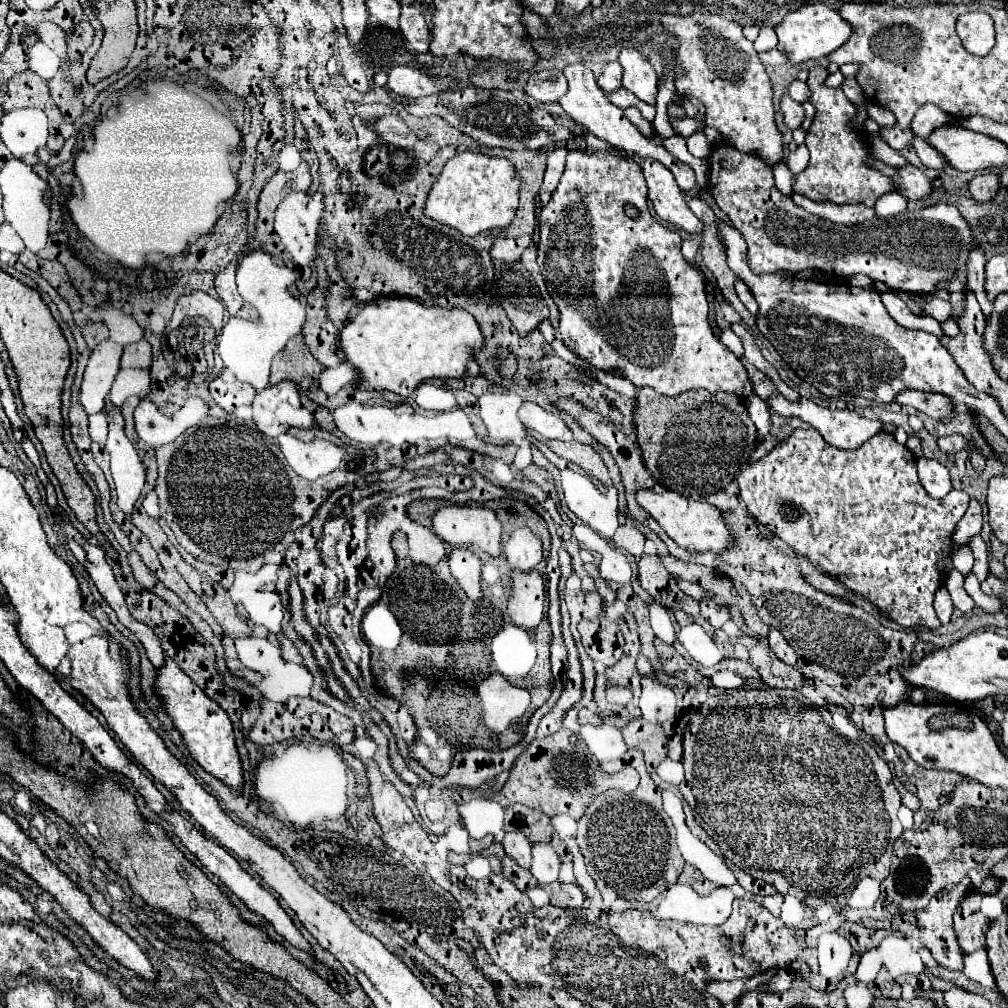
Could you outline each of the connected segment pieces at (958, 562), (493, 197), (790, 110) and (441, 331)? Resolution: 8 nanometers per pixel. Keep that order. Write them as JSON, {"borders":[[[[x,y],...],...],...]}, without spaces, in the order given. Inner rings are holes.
{"borders":[[[[962,547],[958,553],[952,555],[952,559],[954,559],[954,569],[958,569],[964,577],[970,575],[970,569],[972,569],[972,553],[970,553],[970,549]]],[[[464,151],[444,165],[442,175],[428,193],[424,215],[454,227],[468,237],[490,229],[504,229],[512,223],[518,209],[520,183],[520,175],[516,175],[516,169],[508,159]]],[[[782,95],[782,99],[780,99],[780,111],[782,111],[784,123],[786,123],[786,127],[790,131],[794,131],[794,129],[798,129],[802,125],[804,109],[796,101],[792,101],[788,95]]],[[[402,297],[376,301],[350,317],[338,335],[338,345],[360,371],[360,389],[382,389],[410,397],[426,379],[464,377],[468,361],[474,359],[478,349],[484,349],[484,335],[476,319],[464,309],[444,309]]]]}

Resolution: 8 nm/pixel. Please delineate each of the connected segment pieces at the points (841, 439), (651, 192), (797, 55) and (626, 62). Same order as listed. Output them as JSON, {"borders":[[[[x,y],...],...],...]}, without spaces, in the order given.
{"borders":[[[[772,391],[772,393],[770,393],[770,407],[772,407],[772,411],[776,411],[778,415],[800,417],[802,421],[810,423],[830,445],[840,447],[840,449],[856,449],[856,447],[860,447],[864,441],[868,441],[870,437],[874,437],[878,431],[882,431],[882,427],[884,427],[882,421],[870,421],[870,419],[858,415],[856,411],[848,411],[848,409],[836,411],[836,409],[820,407],[820,405],[816,405],[814,401],[804,399],[804,397],[802,397],[798,403],[790,403],[790,401],[786,401],[778,391]]],[[[642,159],[642,171],[648,183],[648,199],[652,201],[656,215],[688,233],[702,233],[704,225],[686,205],[686,199],[678,189],[672,173],[658,161],[648,159]]],[[[816,3],[816,5],[804,5],[788,13],[784,21],[776,25],[776,35],[778,35],[778,49],[788,57],[788,61],[804,63],[810,59],[828,57],[844,43],[848,43],[848,37],[852,35],[852,25],[848,25],[848,21],[844,21],[838,11],[830,9],[824,3]]],[[[624,49],[618,63],[622,65],[622,87],[632,91],[644,103],[654,105],[658,93],[658,75],[652,65],[634,49]]]]}

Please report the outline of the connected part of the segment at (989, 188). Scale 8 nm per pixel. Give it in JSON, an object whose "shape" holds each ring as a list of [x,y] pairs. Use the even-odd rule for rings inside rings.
{"shape":[[[986,173],[986,175],[978,175],[970,181],[970,193],[976,201],[984,203],[984,201],[992,201],[1000,191],[1000,181],[994,173]]]}

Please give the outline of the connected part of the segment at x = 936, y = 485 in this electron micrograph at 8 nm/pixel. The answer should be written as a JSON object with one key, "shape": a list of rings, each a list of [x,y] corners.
{"shape":[[[928,457],[916,459],[916,465],[918,465],[920,483],[930,493],[930,497],[938,499],[938,497],[944,497],[944,495],[948,495],[952,491],[950,473],[948,473],[948,469],[944,465],[940,465],[938,461],[928,459]]]}

